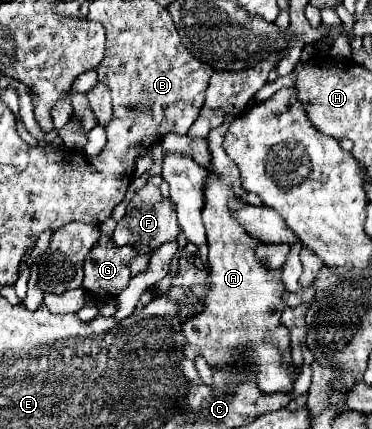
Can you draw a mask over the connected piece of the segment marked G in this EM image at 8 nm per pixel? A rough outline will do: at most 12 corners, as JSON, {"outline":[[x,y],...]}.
{"outline":[[102,235],[84,263],[84,289],[116,297],[130,281],[132,245]]}

